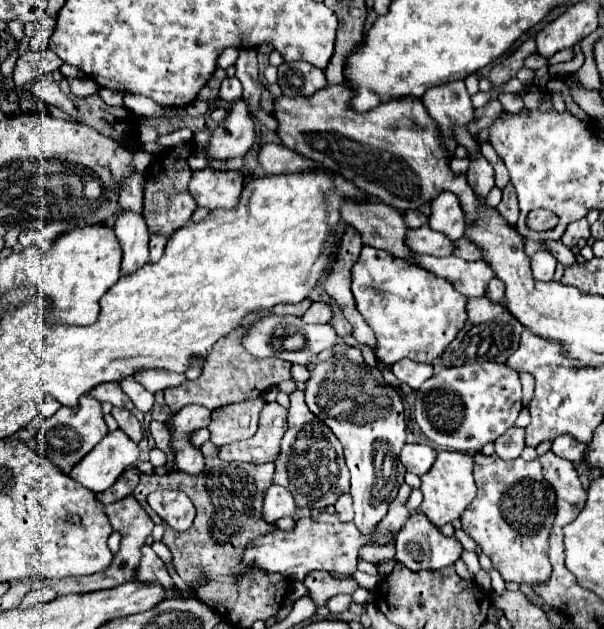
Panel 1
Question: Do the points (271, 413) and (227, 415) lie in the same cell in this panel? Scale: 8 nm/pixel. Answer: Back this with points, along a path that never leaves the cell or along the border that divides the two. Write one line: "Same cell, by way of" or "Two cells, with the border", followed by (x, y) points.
Two cells, with the border (219, 447), (240, 440), (251, 438), (257, 432), (259, 424), (259, 415), (265, 403)

